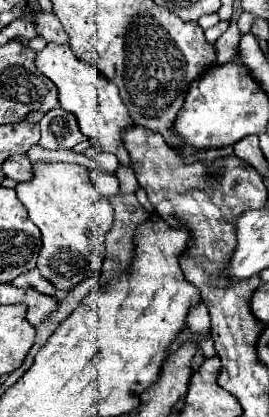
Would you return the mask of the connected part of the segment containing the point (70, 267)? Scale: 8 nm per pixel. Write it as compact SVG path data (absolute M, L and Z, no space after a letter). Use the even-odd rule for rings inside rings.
M34 162L32 178L16 186L20 202L26 206L30 220L40 228L42 250L38 270L58 290L70 290L82 278L102 270L104 236L112 226L112 204L92 184L88 170L80 164Z

